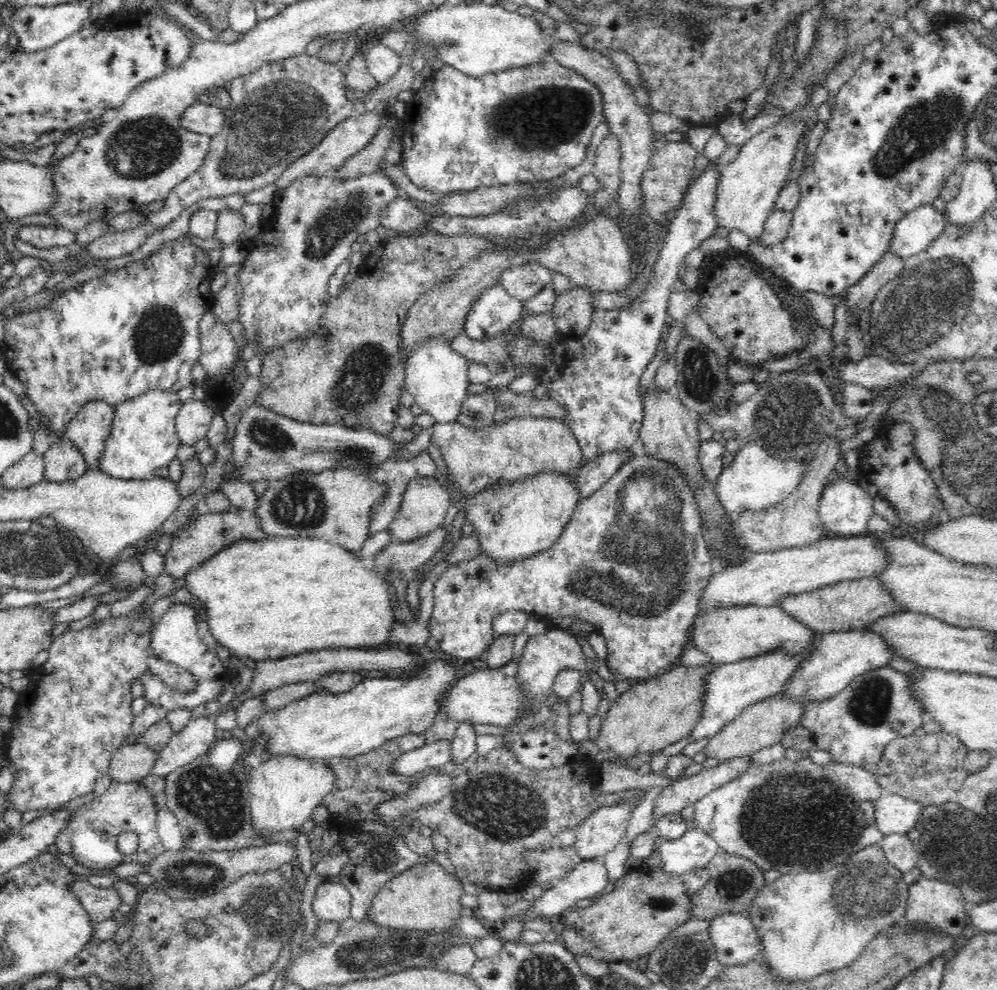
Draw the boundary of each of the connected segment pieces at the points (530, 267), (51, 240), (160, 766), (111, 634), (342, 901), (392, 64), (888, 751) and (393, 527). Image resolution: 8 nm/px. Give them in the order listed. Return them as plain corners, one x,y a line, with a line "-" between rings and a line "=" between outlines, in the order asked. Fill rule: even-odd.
536,261
508,267
499,278
498,286
521,300
527,301
552,283
553,272
=
22,225
17,236
34,247
41,249
56,247
60,252
64,247
72,247
76,242
76,232
70,232
58,226
=
218,715
192,718
182,730
174,732
170,742
159,752
151,774
165,778
206,754
215,740
215,718
=
151,607
128,614
127,617
95,622
79,631
66,631
53,640
49,657
44,665
33,667
28,673
29,684
26,690
18,692
19,701
11,714
13,727
5,736
2,750
16,767
14,784
5,797
10,807
24,813
26,811
53,810
66,804
72,798
86,796
92,792
96,780
107,774
111,754
132,734
131,686
140,680
142,674
153,672
170,689
179,692
192,692
197,688
197,679
182,666
160,660
151,648
=
322,882
311,904
320,921
338,922
351,916
351,894
342,883
=
372,36
363,38
360,50
363,52
368,71
378,85
388,83
398,73
403,56
379,43
378,38
=
917,733
894,739
883,750
880,760
871,769
881,788
888,793
919,802
924,807
955,800
966,774
964,761
969,748
952,734
=
436,477
412,478
399,496
403,497
402,505
387,528
393,540
404,543
423,538
437,530
444,522
446,512
451,505
445,486
441,483
441,479

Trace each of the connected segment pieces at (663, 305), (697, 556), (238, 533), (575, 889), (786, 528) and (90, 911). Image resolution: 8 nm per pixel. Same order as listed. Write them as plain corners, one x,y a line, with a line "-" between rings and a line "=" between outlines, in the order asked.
713,161
705,168
704,172
695,180
688,193
683,199
680,207
671,215
671,223
668,224
669,231
665,236
664,244
661,246
658,256
652,263
652,272
648,282
636,298
627,306
621,309
604,310
594,309
590,324
586,332
580,337
567,336
558,342
540,343
520,334
511,336
506,334
506,343
509,345
509,366
524,368
534,364
536,373
534,378
548,388
546,398
563,406
565,417
563,421
570,427
571,432
577,438
584,461
594,460
608,452
622,452
628,450
639,438
642,428
644,413
643,402
638,386
640,377
648,363
654,358
656,348
661,340
666,337
666,313
669,306
669,297
674,281
679,278
678,268
683,264
689,252
698,249
700,243
710,238
719,227
714,214
716,204
716,192
718,192
718,177
721,167
=
652,455
632,456
626,459
622,466
618,469
616,475
612,476
602,488
593,492
588,498
582,499
578,506
574,509
570,520
566,523
566,530
562,532
558,541
549,549
544,550
542,553
536,553
533,558
526,561
515,561
508,565
500,565
498,561
494,561
492,557
486,557
486,554
480,554
477,558
470,561
463,561
455,566
449,567
438,580
434,583
434,610
429,618
429,631
434,638
438,641
441,650
444,652
463,658
466,661
471,659
478,659
483,657
486,650
491,645
491,642
496,638
493,634
492,622
496,616
503,614
510,610
522,610
530,614
538,621
550,618
579,618
586,620
595,626
596,632
604,636
607,646
607,657
604,663
607,670
616,677
619,681
641,681
648,677
654,677
664,670
668,670
670,665
673,665
678,656
683,653
689,639
688,630
694,624
698,616
698,604
700,598
706,590
706,585
710,582
712,574
712,555
708,551
708,545
704,541
702,535
702,513
698,509
696,503
696,495
694,489
688,485
684,480
684,475
678,467
674,467
672,463
666,463
=
229,507
222,513
201,514
193,523
189,522
174,535
172,548
163,556
164,573
174,579
182,578
192,568
202,566
214,554
218,554
222,548
234,544
236,540
264,541
268,538
270,537
260,529
259,518
255,515
254,510
238,510
=
602,859
583,860
566,878
553,882
553,887
545,890
536,900
530,901
530,908
518,916
522,918
542,918
543,920
551,916
563,917
568,910
575,908
578,900
597,897
599,892
605,891
608,880
608,870
=
828,436
824,439
824,442
806,460
801,485
798,485
788,498
768,506
762,513
739,513
734,516
735,531
741,536
749,552
778,552
783,549
799,548
819,542
827,535
820,521
818,505
824,487
833,477
841,443
=
74,881
67,887
78,898
86,914
95,924
112,918
114,910
127,910
114,887
100,888
89,881

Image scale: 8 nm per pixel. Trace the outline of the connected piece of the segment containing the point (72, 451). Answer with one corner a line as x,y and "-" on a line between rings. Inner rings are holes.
54,440
43,454
44,479
50,482
66,482
84,474
89,468
83,454
69,440

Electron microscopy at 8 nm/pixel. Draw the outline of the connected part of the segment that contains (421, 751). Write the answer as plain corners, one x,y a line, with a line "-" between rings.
438,740
434,743
426,743
403,753
394,759
391,771
402,776
420,775
420,772
437,771
450,760
452,740

